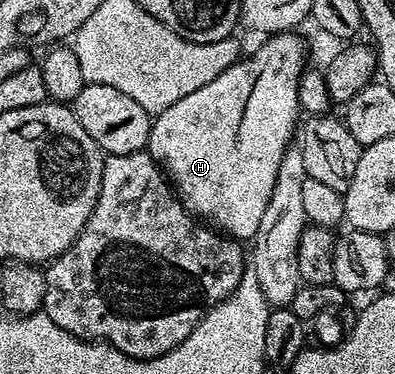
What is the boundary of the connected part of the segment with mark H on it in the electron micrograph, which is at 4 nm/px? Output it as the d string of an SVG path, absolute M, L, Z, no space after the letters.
M298 32L269 35L255 48L251 58L239 57L216 80L204 84L204 88L196 88L196 92L188 92L184 100L176 100L172 108L153 119L150 128L148 153L164 168L183 206L207 223L219 222L221 229L235 240L253 239L256 228L260 228L264 208L268 208L272 196L272 184L276 184L276 172L280 172L280 160L284 160L290 149L300 122L298 82L307 65L306 42L300 35Z

